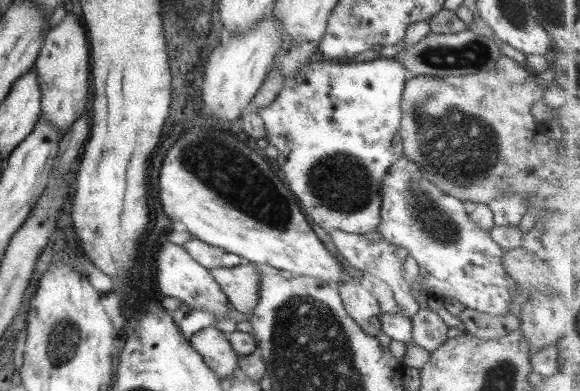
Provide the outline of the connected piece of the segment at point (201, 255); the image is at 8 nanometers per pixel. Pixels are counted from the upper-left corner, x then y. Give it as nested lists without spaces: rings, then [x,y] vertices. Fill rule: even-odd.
[[[194,237],[188,243],[184,243],[183,248],[190,258],[207,270],[220,269],[220,267],[230,268],[240,263],[237,255],[225,252],[219,247],[212,247]]]

